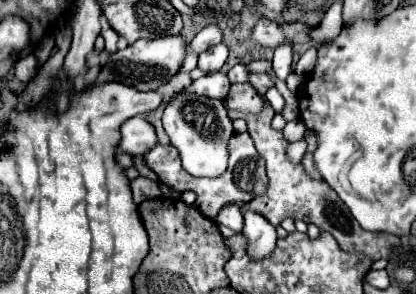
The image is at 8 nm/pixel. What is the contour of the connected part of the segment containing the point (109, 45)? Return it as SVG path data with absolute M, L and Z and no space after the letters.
M102 17L102 37L106 41L106 51L108 53L116 53L118 51L118 33L108 25L108 21Z

